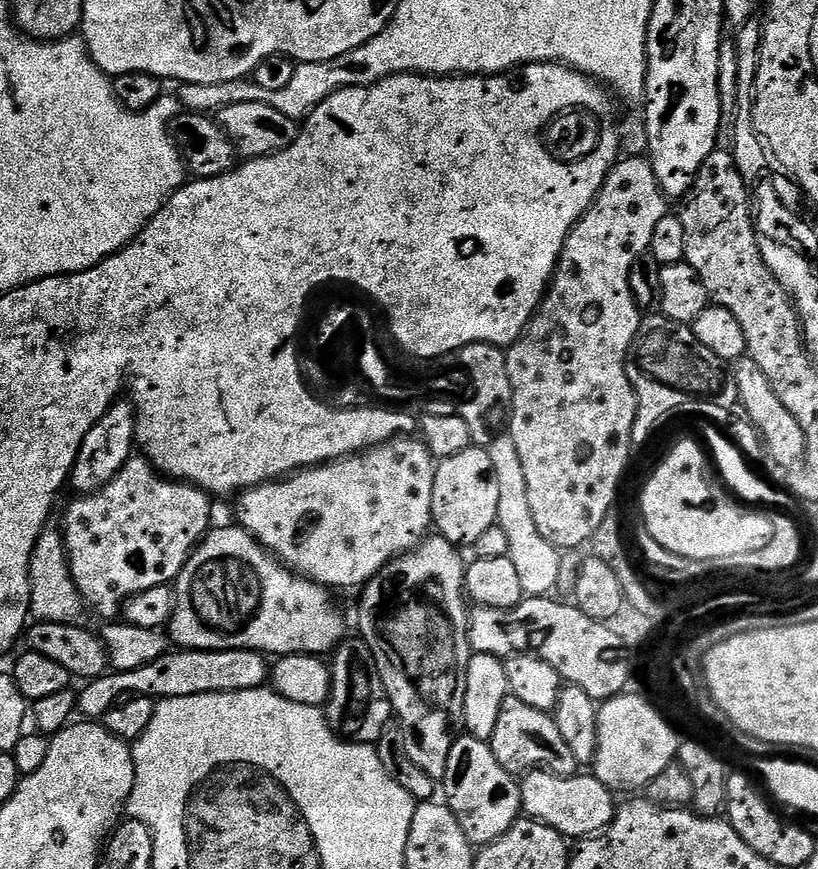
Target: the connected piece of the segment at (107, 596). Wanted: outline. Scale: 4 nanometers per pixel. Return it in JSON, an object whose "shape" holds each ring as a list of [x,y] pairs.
{"shape":[[[140,454],[133,455],[105,488],[72,500],[62,519],[62,531],[69,568],[85,605],[100,616],[108,616],[104,618],[116,618],[121,615],[124,601],[134,594],[150,590],[150,586],[171,585],[188,561],[188,555],[210,531],[211,503],[208,493],[201,488],[157,472]]]}

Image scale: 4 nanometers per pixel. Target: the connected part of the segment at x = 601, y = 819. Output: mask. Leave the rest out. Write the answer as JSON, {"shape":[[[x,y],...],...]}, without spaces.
{"shape":[[[533,770],[519,781],[519,786],[523,815],[558,830],[565,838],[591,838],[603,833],[616,817],[617,797],[611,788],[598,782],[595,774],[556,776],[552,772]]]}

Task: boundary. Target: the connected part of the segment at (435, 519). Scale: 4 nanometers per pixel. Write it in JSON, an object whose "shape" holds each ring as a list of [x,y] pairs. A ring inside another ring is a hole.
{"shape":[[[473,446],[446,458],[436,465],[434,474],[434,494],[432,495],[432,522],[435,531],[457,546],[474,546],[482,538],[485,530],[490,530],[498,518],[498,478],[494,475],[494,462],[490,462],[487,447]]]}

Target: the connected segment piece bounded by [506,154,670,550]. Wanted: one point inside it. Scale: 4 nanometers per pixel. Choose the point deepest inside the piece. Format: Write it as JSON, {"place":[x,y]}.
{"place":[573,406]}

